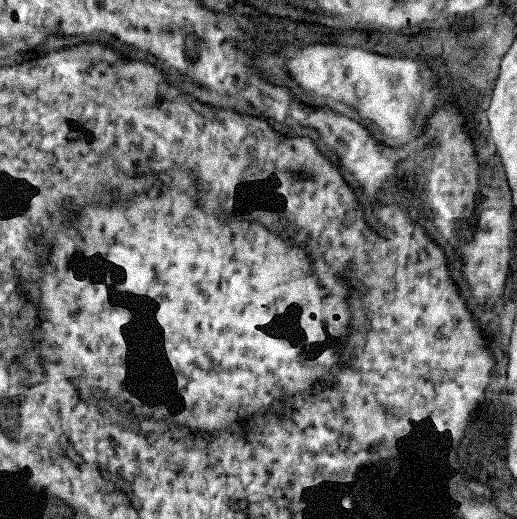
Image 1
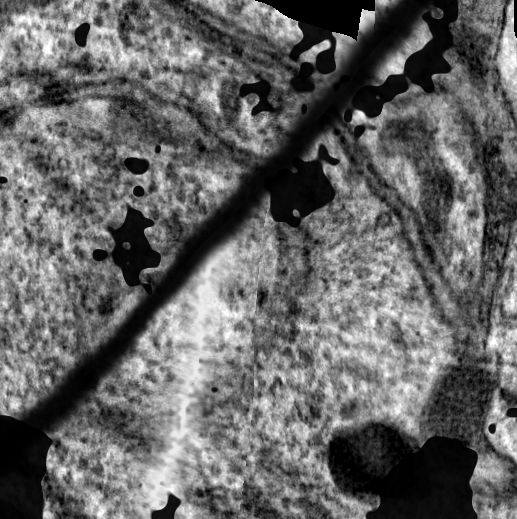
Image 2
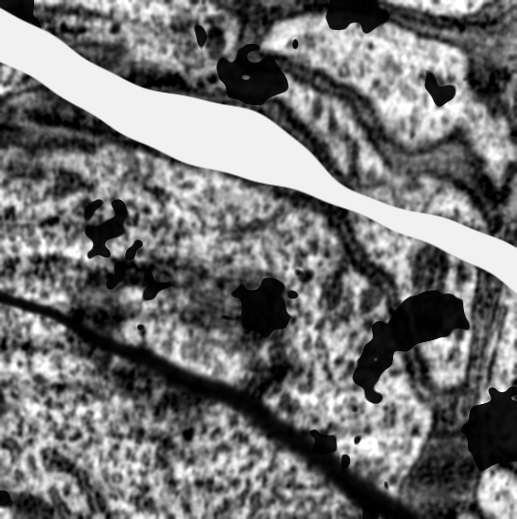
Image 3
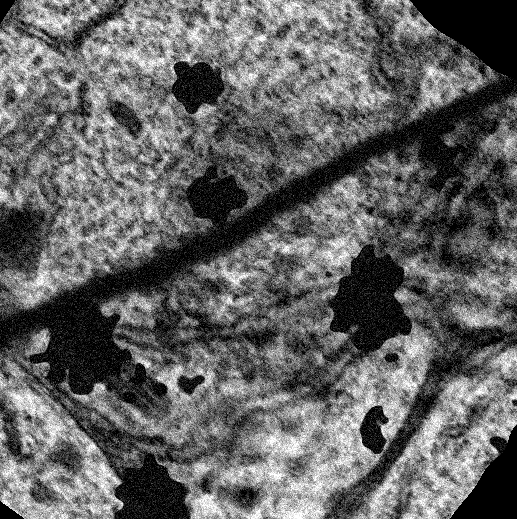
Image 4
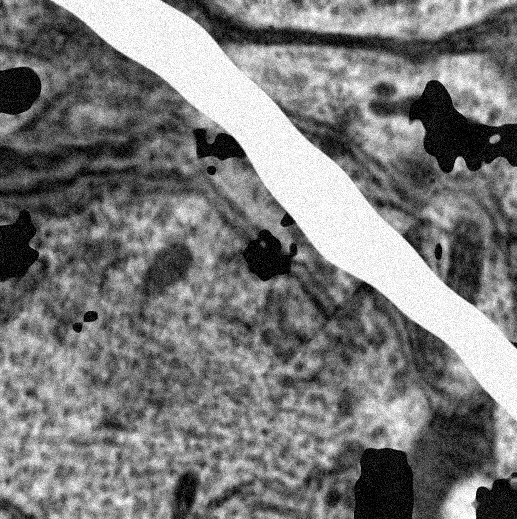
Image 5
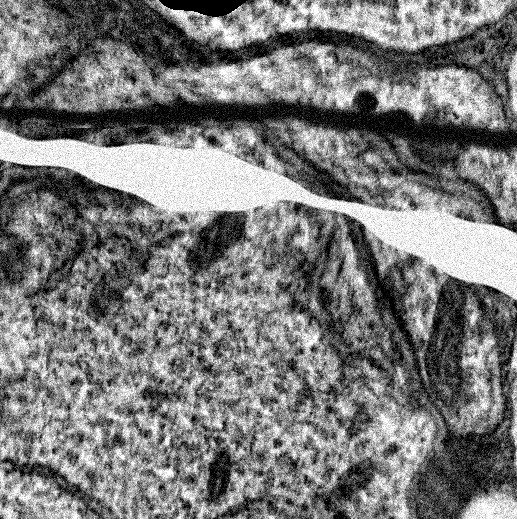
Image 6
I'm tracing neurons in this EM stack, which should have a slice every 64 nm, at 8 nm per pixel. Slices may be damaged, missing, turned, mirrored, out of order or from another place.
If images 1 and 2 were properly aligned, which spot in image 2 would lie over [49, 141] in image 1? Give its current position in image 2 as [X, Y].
[77, 178]

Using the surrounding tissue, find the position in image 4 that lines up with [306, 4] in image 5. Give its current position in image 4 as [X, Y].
[442, 437]

